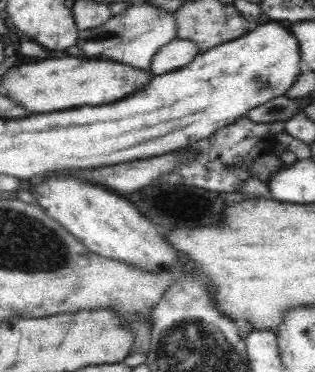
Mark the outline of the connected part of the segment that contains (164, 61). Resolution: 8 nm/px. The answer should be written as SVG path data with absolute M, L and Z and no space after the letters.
M176 38L157 50L157 54L150 61L148 70L157 76L173 72L187 66L199 53L200 50L193 41Z

